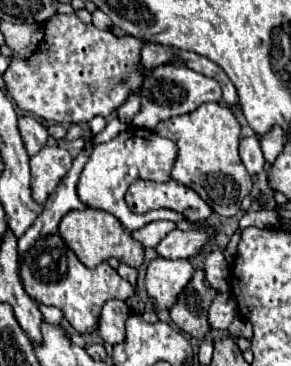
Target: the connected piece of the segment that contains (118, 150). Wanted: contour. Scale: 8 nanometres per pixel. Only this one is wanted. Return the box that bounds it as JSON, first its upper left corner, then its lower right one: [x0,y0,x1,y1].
[78,127,184,231]

